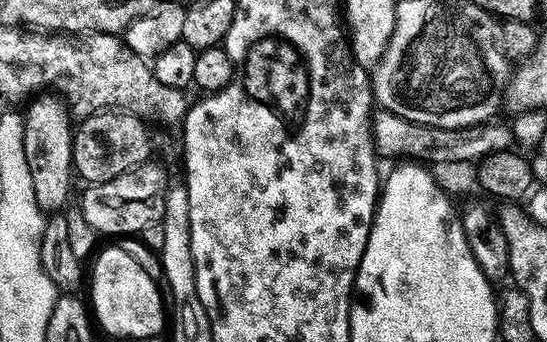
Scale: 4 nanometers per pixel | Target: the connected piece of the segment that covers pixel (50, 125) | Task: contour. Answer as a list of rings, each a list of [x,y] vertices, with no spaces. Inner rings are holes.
[[[40,96],[29,101],[27,106],[28,114],[23,115],[26,164],[30,164],[30,180],[34,184],[34,200],[38,200],[38,208],[43,210],[45,215],[51,216],[63,211],[69,205],[69,203],[67,204],[68,197],[72,194],[74,126],[64,104],[57,97]]]

